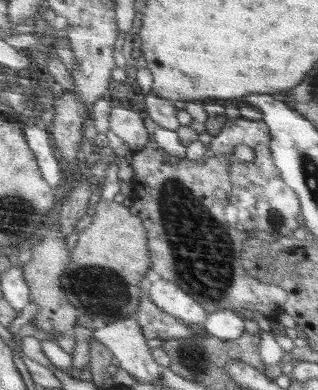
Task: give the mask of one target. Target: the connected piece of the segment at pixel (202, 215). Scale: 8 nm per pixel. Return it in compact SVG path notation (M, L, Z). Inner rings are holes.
M149 137L148 143L134 152L130 164L134 170L133 186L145 189L141 202L133 202L132 213L144 224L149 236L149 252L153 260L153 271L165 280L171 280L189 293L195 300L200 301L205 312L209 315L218 310L232 310L239 314L240 310L257 310L266 318L278 319L285 310L287 293L277 285L263 284L256 278L249 276L241 263L240 254L242 243L249 238L259 238L273 242L274 236L262 230L241 231L235 230L228 224L227 208L229 200L215 198L217 189L231 189L230 160L223 155L214 157L201 157L197 161L169 155L159 147L153 138Z

